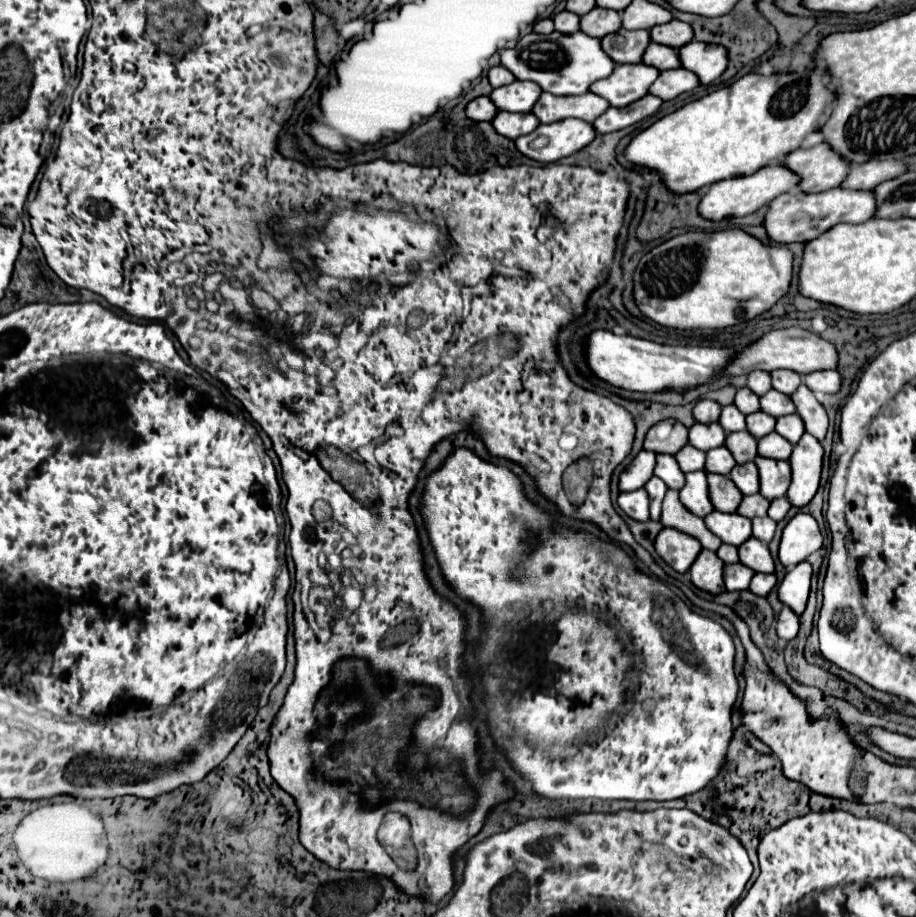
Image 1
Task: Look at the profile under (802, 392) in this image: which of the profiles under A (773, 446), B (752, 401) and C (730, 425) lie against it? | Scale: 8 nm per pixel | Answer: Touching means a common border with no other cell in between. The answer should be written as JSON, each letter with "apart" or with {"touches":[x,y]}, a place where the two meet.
{"A":"apart","B":"apart","C":"apart"}

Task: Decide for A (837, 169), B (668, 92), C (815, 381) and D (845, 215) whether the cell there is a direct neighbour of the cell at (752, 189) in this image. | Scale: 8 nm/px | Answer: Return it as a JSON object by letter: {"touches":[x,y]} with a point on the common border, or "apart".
{"A":{"touches":[793,172]},"B":"apart","C":"apart","D":{"touches":[780,194]}}

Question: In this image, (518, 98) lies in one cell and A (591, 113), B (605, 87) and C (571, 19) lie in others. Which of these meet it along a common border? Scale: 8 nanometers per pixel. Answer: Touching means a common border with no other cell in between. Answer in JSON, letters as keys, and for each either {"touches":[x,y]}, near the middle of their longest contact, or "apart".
{"A":{"touches":[536,101]},"B":"apart","C":"apart"}

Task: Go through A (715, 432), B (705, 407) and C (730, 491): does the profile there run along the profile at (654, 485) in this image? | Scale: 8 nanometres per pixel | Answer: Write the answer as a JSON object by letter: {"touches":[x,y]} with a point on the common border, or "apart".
{"A":"apart","B":"apart","C":"apart"}

